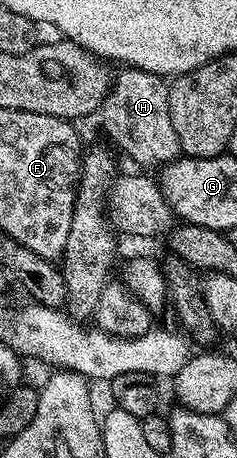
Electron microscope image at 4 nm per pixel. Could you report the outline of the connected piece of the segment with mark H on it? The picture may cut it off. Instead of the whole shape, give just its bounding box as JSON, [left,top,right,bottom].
[100,67,182,171]

